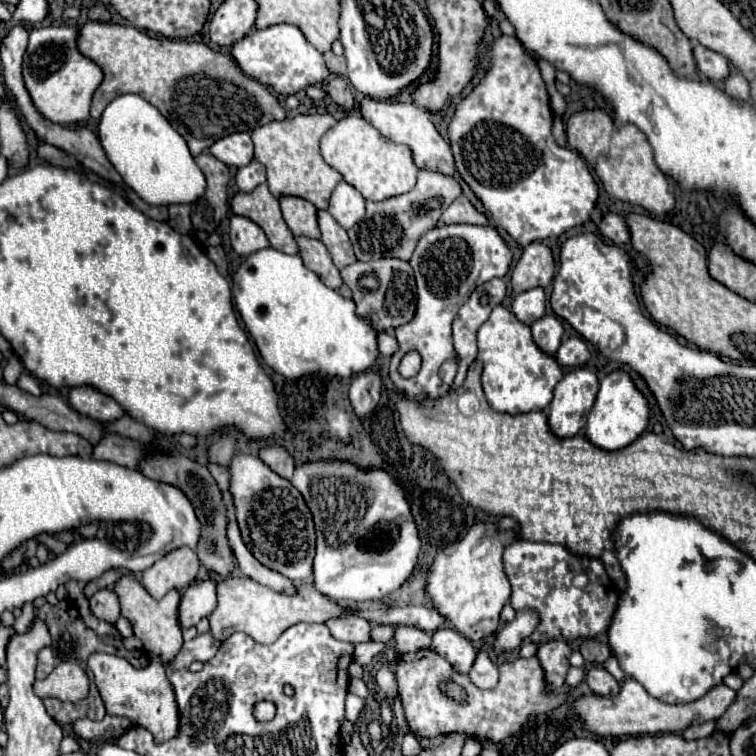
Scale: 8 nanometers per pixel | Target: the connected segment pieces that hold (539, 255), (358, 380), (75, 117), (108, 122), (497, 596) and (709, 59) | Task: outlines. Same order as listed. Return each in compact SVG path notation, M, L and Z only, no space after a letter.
M532 242L524 248L522 258L512 270L512 290L526 292L532 288L546 288L554 278L554 258L552 250L540 242Z
M376 372L358 374L350 386L350 404L352 404L354 416L358 420L368 418L376 410L380 402L380 394L382 394L380 374Z
M68 26L32 28L24 54L24 82L34 106L54 124L74 124L90 118L90 102L104 80L102 68L78 50L78 30Z
M122 94L114 98L100 118L98 136L108 160L144 202L154 206L192 204L204 194L204 174L196 166L186 140L142 96Z
M498 518L494 524L474 524L460 542L444 548L432 562L426 578L426 594L432 606L446 616L468 640L480 640L496 632L500 610L510 598L510 582L504 574L502 552L508 542L518 540L512 518Z
M694 44L694 56L696 56L698 72L704 74L706 78L710 78L714 82L722 82L730 74L728 60L722 54L718 54L702 44Z

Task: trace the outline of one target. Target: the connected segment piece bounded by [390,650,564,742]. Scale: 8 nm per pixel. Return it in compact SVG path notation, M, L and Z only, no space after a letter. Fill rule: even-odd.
M418 650L398 656L394 662L390 662L398 676L398 692L404 704L406 720L410 728L426 738L440 736L440 734L468 734L470 738L490 740L490 742L502 742L504 738L516 734L524 722L528 722L530 716L542 716L564 704L564 694L552 694L546 688L546 676L542 670L542 664L536 656L532 658L516 658L514 662L500 662L500 682L492 690L480 690L476 688L468 674L458 674L452 664L438 656L434 650ZM442 678L452 678L468 692L468 704L458 704L448 700L440 688L438 682Z

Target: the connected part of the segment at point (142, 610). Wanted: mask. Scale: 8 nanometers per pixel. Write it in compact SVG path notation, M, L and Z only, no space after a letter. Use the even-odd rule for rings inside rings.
M124 572L112 590L120 600L120 614L130 620L134 636L142 640L144 650L148 654L162 656L164 664L170 662L180 652L180 646L182 646L182 630L180 626L176 626L176 606L180 604L180 592L170 590L162 600L154 600L138 582L134 572Z

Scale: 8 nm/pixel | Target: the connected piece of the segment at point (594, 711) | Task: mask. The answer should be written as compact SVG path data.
M626 678L620 692L612 698L604 696L582 696L574 702L574 714L582 718L586 730L600 736L642 736L642 734L682 734L692 724L702 724L708 720L718 720L728 706L736 700L736 690L728 686L712 688L704 698L688 704L688 706L668 706L656 698L652 698L644 686Z

